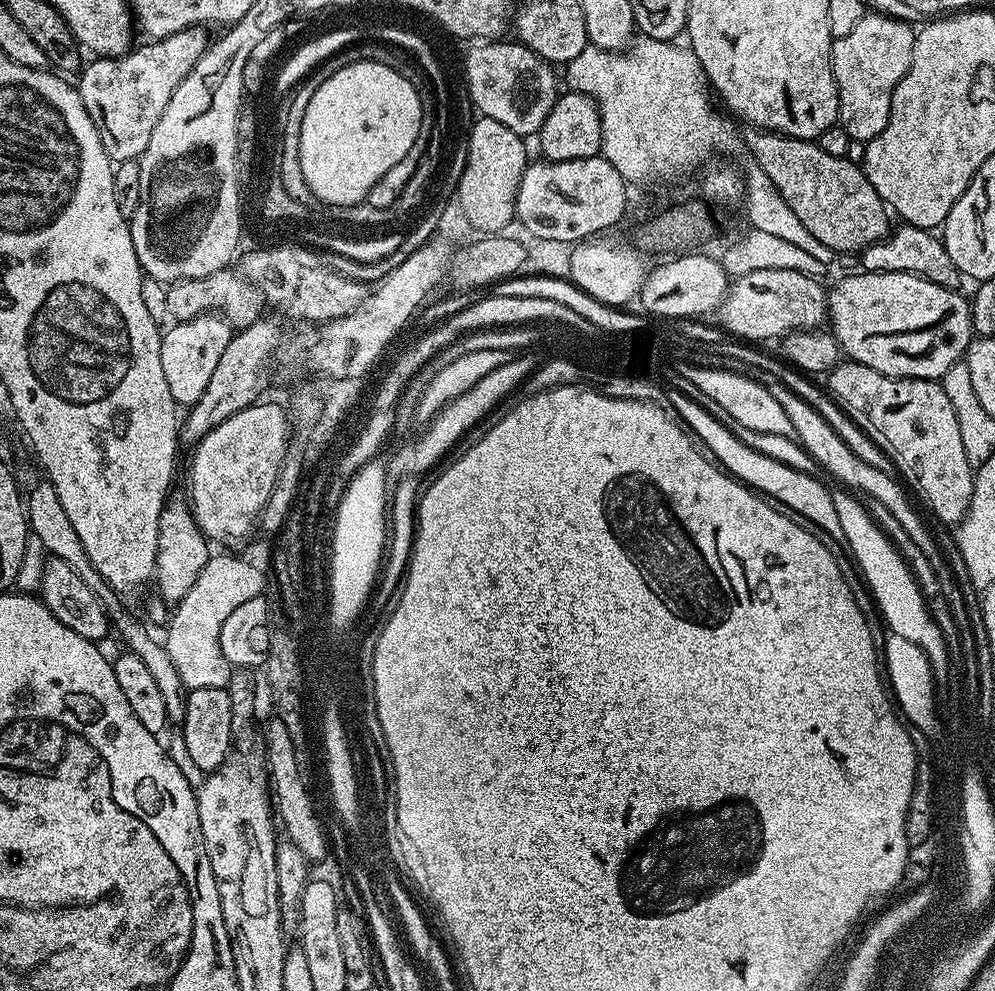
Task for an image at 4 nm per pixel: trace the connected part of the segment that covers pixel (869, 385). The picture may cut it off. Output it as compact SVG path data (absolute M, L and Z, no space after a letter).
M849 359L827 373L826 380L837 406L896 463L897 470L904 475L903 483L924 499L925 506L934 514L932 516L949 526L959 525L968 513L970 498L974 494L974 465L966 458L958 431L958 417L954 415L954 406L950 406L950 398L946 398L944 387L935 380L878 374L878 370L870 370L870 366Z

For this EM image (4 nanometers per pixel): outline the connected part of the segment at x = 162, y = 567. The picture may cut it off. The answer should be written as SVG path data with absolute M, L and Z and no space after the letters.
M169 499L162 510L162 516L158 518L158 554L154 588L160 591L157 592L159 599L169 606L177 606L182 602L209 560L208 547L210 541L198 526L191 503L187 499Z

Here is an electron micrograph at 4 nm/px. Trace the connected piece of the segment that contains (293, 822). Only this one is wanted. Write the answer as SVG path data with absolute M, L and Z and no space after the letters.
M279 718L262 728L262 740L264 736L264 756L268 759L267 775L270 777L270 795L274 801L274 812L278 817L279 827L282 829L287 841L294 845L308 860L309 865L316 866L319 860L329 859L330 845L329 833L326 824L320 821L316 808L312 805L312 796L304 785L304 776L300 773L300 760L298 750L294 746L294 738L290 738L290 730Z

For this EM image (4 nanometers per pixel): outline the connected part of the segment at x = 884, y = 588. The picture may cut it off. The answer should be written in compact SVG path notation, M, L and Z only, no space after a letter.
M847 491L832 492L834 507L838 512L838 519L842 524L843 533L848 539L847 547L854 554L854 558L860 563L860 570L864 573L864 580L868 584L868 590L872 593L872 599L883 619L883 623L890 629L891 634L901 635L909 642L921 648L922 653L929 660L932 675L935 681L944 682L948 679L947 646L942 630L931 614L923 593L916 582L911 569L905 563L904 557L897 552L896 545L889 540L867 507L860 504Z

